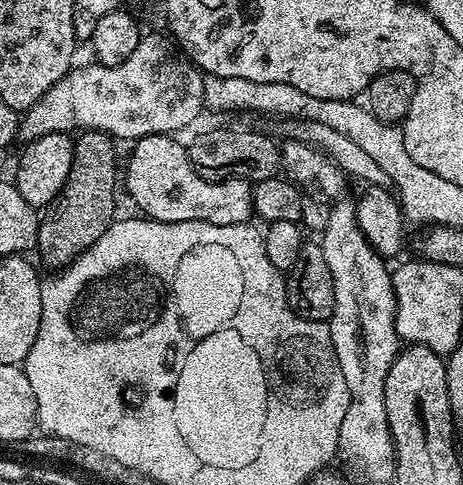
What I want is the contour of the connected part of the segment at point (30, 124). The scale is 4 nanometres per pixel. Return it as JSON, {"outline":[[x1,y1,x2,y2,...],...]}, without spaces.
{"outline":[[141,35,138,50,118,66,107,68,89,62,85,68,73,67,20,116,19,139,27,142,51,132,71,133,72,128,105,132,117,141,127,142,138,141,143,136,180,134,176,132,203,113,205,75,164,36]]}

